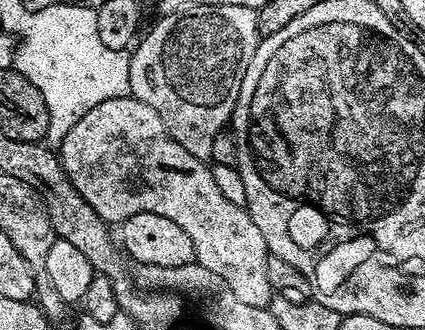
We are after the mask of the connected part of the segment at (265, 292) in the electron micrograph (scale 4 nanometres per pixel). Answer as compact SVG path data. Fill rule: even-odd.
M132 94L100 102L71 128L67 138L61 140L59 155L63 170L67 174L67 178L71 180L71 184L75 186L75 190L83 196L92 210L95 210L95 214L105 220L106 224L120 226L125 223L127 218L131 218L131 214L163 214L163 218L171 218L171 222L176 222L191 237L197 255L196 263L207 266L207 270L211 270L211 274L219 274L219 278L223 278L223 282L231 290L231 294L235 294L235 298L240 298L242 302L247 302L250 306L269 307L269 302L275 295L274 288L268 281L271 253L267 242L263 242L263 234L259 234L259 226L255 226L255 222L251 222L248 212L242 205L229 202L223 196L222 191L215 184L215 178L212 177L212 167L206 161L195 158L195 154L187 154L187 150L183 150L183 146L179 146L179 142L175 142L175 138L171 138L167 126L163 126L163 118L159 118L159 114L155 114L155 110L151 110L151 106L147 106L147 102L139 102Z

